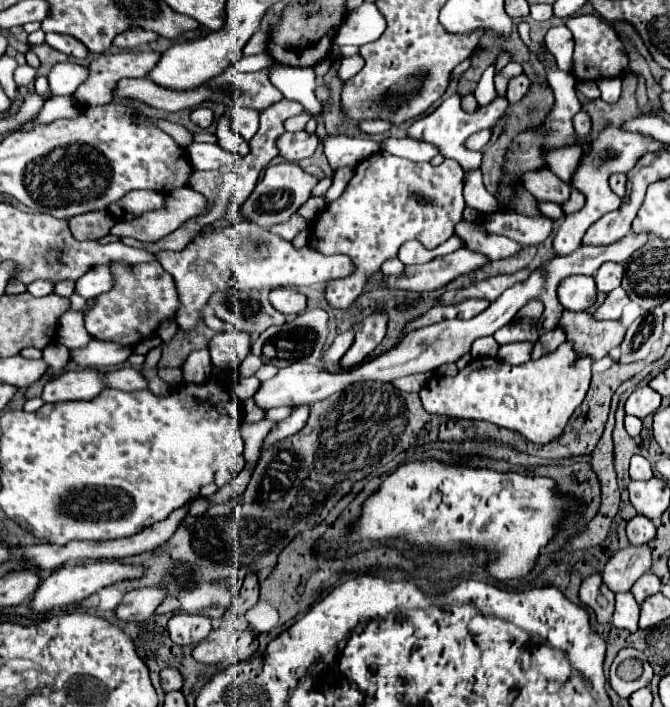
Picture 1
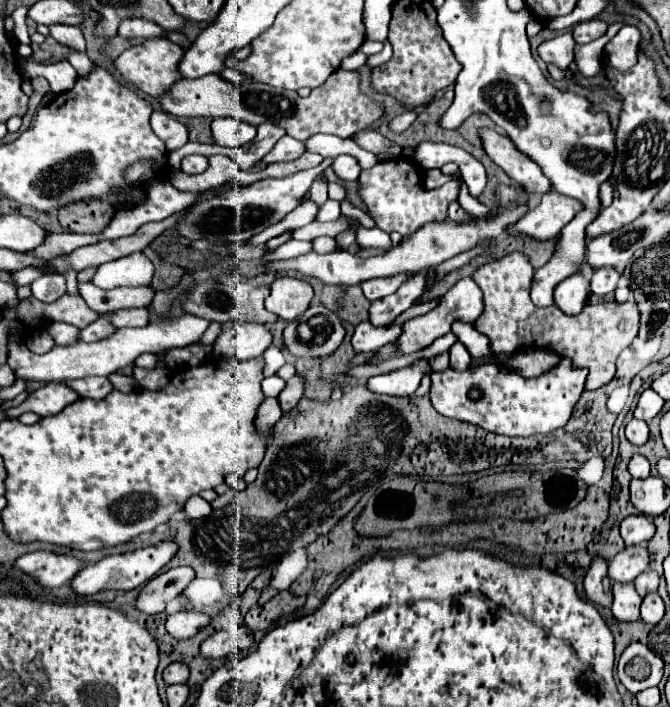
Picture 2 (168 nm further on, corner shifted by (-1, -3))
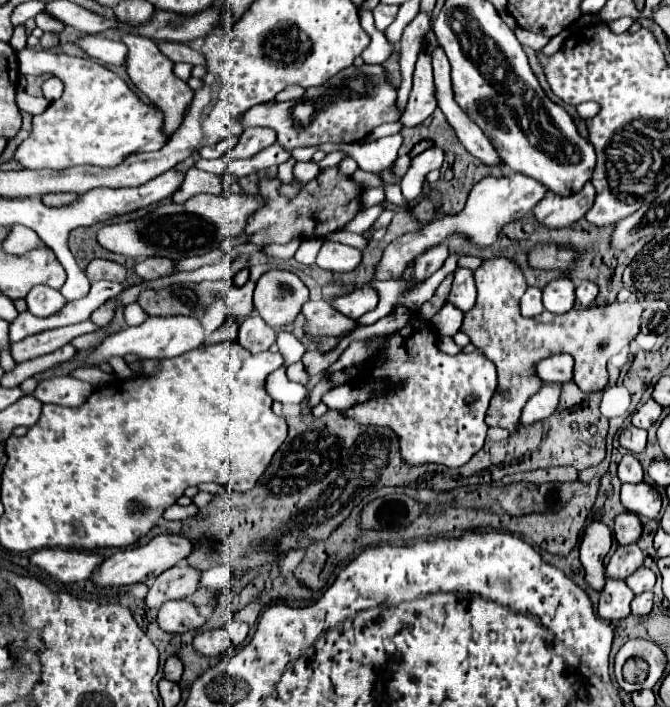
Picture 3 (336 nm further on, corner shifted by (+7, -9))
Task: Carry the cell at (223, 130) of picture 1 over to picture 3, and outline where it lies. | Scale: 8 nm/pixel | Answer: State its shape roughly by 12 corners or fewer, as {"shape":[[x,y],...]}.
{"shape":[[189,169],[181,187],[173,193],[183,203],[197,193],[219,195],[221,177]]}

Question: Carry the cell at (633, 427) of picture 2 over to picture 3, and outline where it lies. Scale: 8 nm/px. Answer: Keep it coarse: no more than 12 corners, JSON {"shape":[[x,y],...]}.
{"shape":[[631,425],[621,433],[619,443],[631,453],[647,445],[647,431]]}

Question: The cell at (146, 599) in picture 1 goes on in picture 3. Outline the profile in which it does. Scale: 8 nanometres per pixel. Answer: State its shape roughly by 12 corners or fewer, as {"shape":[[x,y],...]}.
{"shape":[[179,563],[155,579],[145,603],[159,609],[199,589],[201,571]]}

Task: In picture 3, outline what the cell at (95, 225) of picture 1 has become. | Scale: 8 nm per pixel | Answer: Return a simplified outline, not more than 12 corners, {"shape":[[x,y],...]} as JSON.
{"shape":[[47,193],[45,205],[61,207],[77,199],[77,193]]}

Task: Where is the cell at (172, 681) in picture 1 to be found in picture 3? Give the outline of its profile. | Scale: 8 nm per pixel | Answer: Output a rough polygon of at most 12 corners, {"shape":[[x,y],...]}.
{"shape":[[169,657],[163,673],[169,681],[179,681],[183,673],[181,659]]}

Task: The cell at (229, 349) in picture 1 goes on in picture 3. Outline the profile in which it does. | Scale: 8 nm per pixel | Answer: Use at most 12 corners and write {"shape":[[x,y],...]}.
{"shape":[[259,315],[239,327],[239,343],[251,353],[267,351],[277,331]]}

